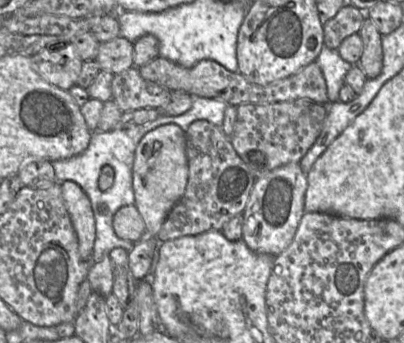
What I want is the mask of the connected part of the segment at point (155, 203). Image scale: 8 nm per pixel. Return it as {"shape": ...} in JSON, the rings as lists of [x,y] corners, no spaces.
{"shape":[[[176,124],[161,125],[147,132],[139,141],[133,162],[133,191],[146,233],[156,236],[167,215],[182,198],[188,182],[185,132]]]}

